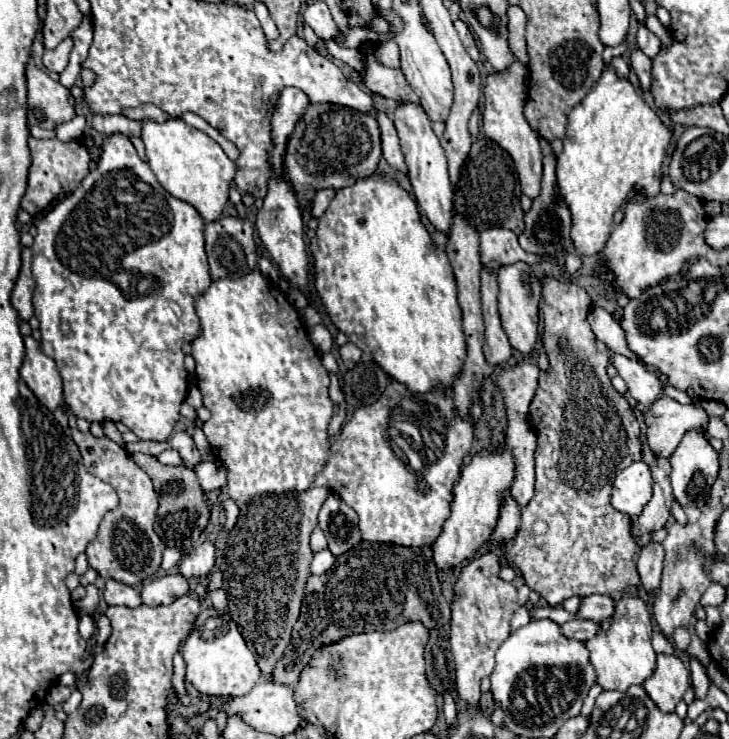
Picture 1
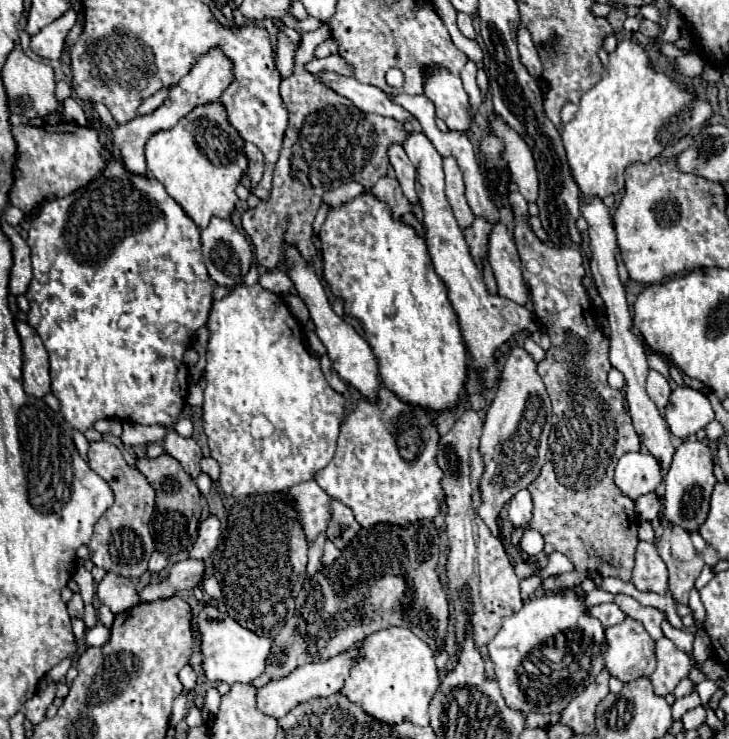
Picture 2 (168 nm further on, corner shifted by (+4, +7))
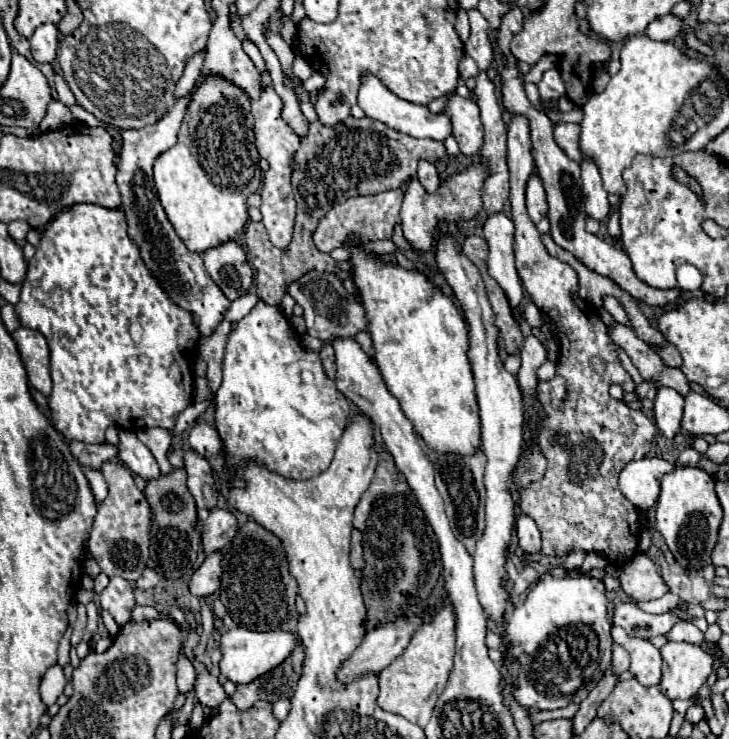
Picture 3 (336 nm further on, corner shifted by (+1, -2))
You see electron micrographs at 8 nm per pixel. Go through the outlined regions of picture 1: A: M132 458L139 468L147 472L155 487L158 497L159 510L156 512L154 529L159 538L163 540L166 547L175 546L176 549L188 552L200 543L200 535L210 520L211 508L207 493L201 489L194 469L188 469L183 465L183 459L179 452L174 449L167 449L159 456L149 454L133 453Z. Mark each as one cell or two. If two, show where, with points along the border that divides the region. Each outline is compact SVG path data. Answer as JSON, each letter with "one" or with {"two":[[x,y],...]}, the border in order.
{"A":{"two":[[155,457],[166,465],[182,465]]}}

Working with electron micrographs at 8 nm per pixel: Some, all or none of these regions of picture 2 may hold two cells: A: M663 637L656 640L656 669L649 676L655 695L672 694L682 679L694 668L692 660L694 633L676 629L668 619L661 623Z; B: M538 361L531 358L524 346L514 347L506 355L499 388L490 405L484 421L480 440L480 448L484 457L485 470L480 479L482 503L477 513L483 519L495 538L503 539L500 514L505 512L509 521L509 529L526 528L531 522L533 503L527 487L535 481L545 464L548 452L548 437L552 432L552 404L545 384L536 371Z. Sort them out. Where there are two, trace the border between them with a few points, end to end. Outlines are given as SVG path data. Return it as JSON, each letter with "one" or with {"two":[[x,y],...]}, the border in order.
{"A":{"two":[[664,636],[678,648],[691,656]]},"B":{"two":[[526,489],[521,488],[504,506],[504,511]]}}

